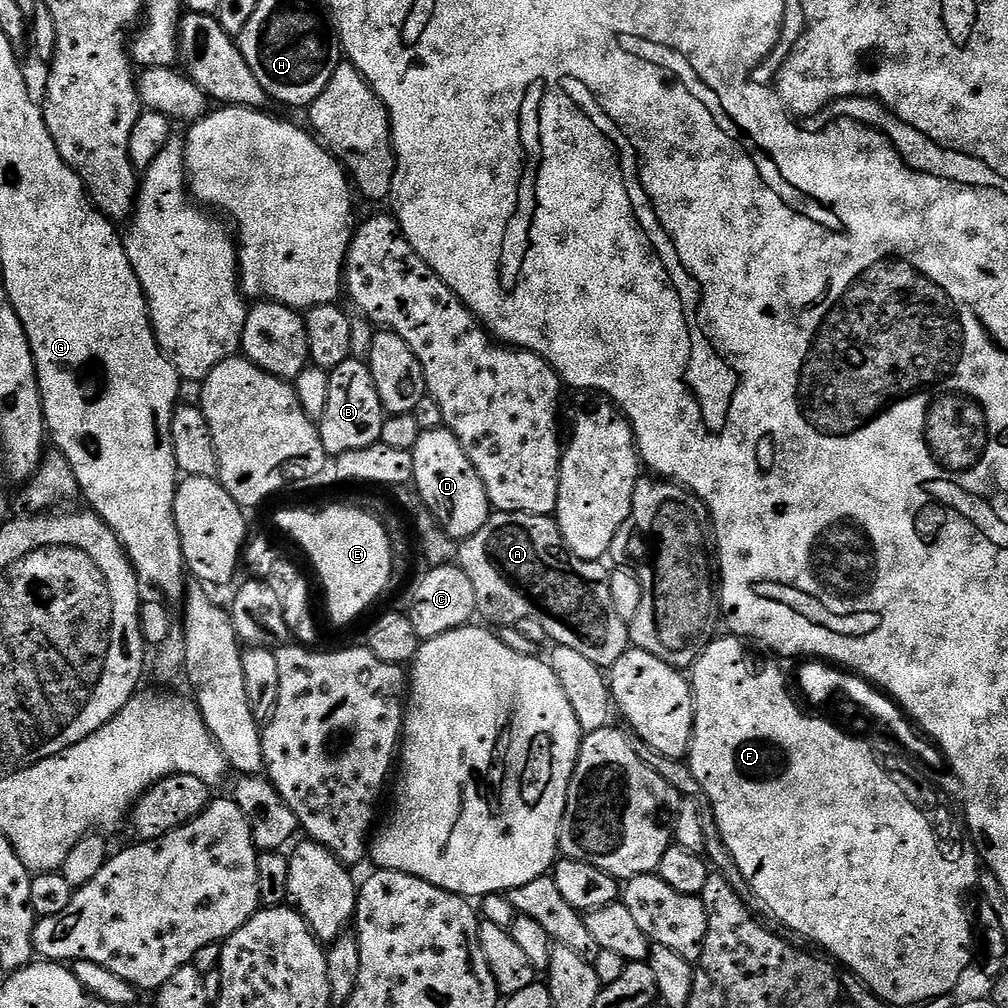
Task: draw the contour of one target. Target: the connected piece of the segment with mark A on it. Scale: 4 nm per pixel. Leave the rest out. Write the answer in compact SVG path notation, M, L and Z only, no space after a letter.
M493 511L489 515L487 522L482 526L482 530L478 530L478 534L468 537L459 545L460 560L458 559L458 567L464 571L466 578L470 578L470 586L474 586L474 594L476 595L476 606L479 615L485 616L489 620L487 623L492 626L514 626L518 622L522 622L522 618L530 618L533 622L539 622L542 630L546 630L548 640L556 646L570 646L570 650L575 650L578 654L582 654L586 658L590 658L590 662L594 662L602 670L611 669L614 662L618 662L618 658L622 658L622 654L628 651L630 647L630 624L629 621L618 618L618 614L614 610L614 602L610 598L610 572L605 565L599 560L583 560L578 558L564 544L564 539L560 533L560 528L556 525L552 516L535 516L534 514L518 514L517 512L497 512Z

